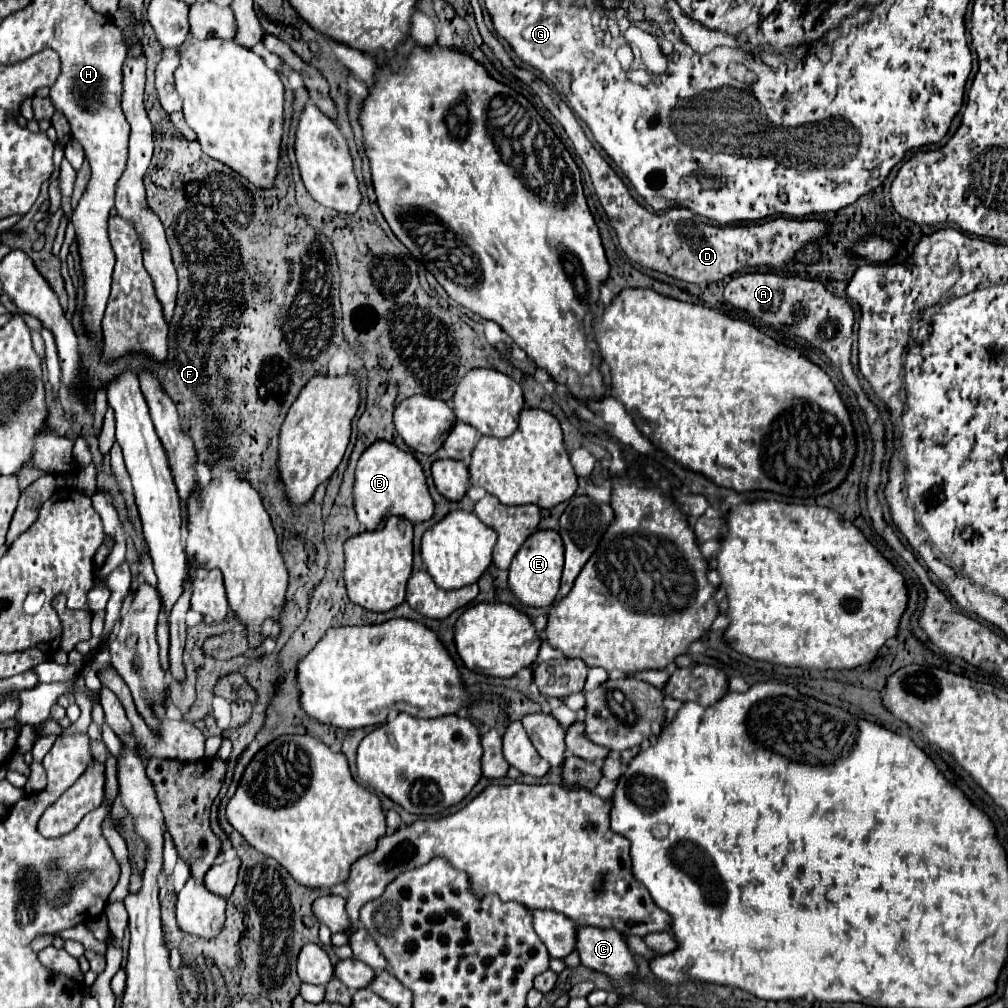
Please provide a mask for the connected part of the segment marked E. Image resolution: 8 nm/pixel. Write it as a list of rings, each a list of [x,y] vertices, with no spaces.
[[[536,530],[534,534],[528,536],[526,544],[516,552],[510,564],[508,588],[522,604],[548,608],[560,590],[562,566],[564,566],[564,544],[560,534],[556,530]]]

